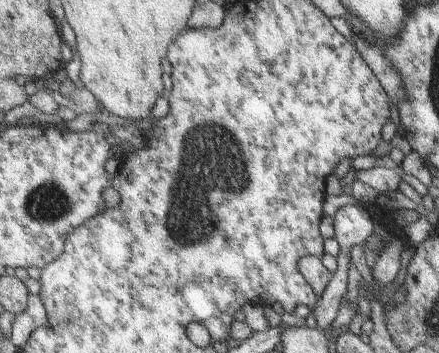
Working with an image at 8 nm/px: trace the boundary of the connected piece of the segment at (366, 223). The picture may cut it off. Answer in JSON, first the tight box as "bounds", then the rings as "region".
{"bounds":[332,205,374,254],"region":[[[347,205],[338,208],[332,216],[334,237],[340,249],[349,254],[355,244],[364,243],[373,233],[374,224],[368,208],[361,205]]]}

